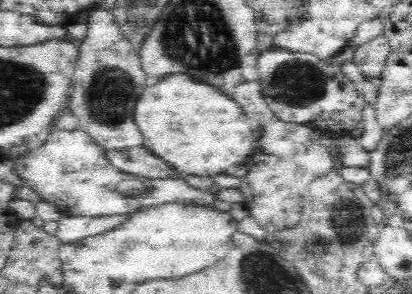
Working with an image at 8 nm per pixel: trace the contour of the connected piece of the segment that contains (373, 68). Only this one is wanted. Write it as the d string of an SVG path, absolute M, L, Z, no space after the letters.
M380 33L369 42L357 46L352 61L370 79L381 75L389 54L388 39Z

